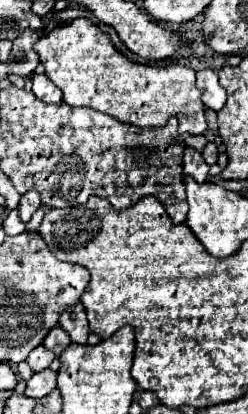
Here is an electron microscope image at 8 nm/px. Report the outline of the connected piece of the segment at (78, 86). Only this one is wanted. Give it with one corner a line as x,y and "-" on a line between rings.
76,18
70,24
62,24
54,28
48,36
42,36
36,42
36,54
40,56
40,62
46,68
46,76
62,90
64,102
68,106
90,106
98,112
104,112
124,124
132,124
138,128
158,128
166,126
170,116
178,118
178,128
182,134
202,134
206,130
206,116
204,116
204,104
200,100
202,92
194,84
194,70
180,66
180,64
168,64
164,68
152,66
152,64
138,64
124,58
108,40
108,36
92,24
88,18

